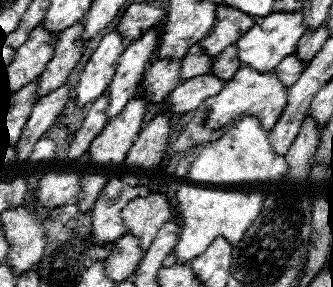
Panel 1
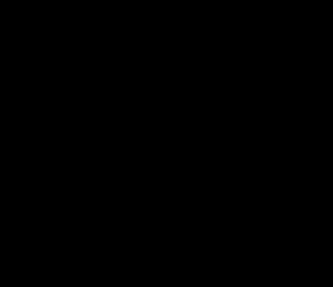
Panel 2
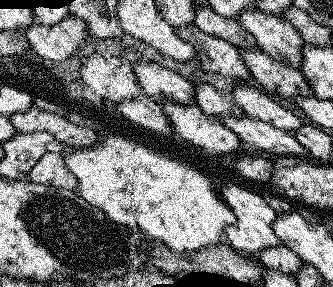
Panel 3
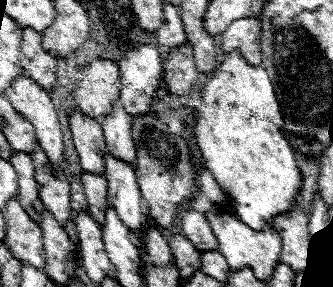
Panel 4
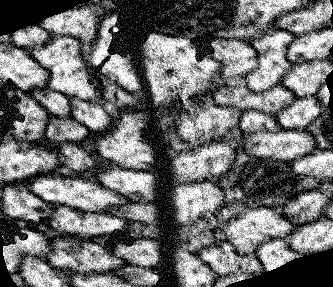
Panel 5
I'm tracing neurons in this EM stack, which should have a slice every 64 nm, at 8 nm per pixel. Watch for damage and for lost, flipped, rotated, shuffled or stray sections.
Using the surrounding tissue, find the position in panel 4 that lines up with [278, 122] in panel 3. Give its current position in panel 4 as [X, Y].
[97, 251]

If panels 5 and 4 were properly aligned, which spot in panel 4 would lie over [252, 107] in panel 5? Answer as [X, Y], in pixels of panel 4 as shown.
[192, 35]

